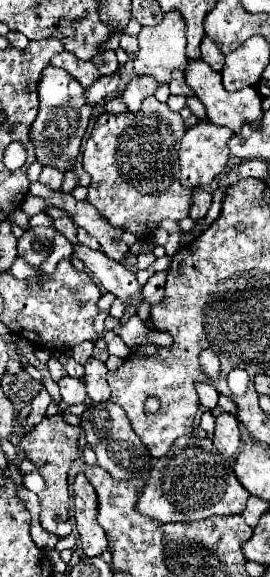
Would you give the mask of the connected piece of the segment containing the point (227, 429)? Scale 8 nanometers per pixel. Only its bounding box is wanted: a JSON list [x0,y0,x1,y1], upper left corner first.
[213,414,241,454]

